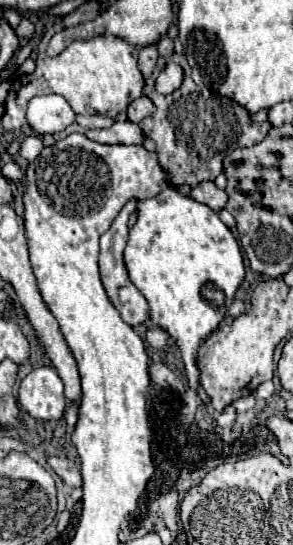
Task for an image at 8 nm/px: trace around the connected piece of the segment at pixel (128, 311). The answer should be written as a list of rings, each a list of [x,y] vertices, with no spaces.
[[[129,200],[123,210],[117,214],[115,222],[111,224],[111,228],[101,236],[101,256],[99,256],[99,272],[101,272],[101,282],[103,288],[111,300],[111,304],[117,308],[117,312],[121,314],[121,318],[129,324],[129,326],[141,326],[149,320],[149,304],[145,300],[145,296],[135,288],[135,284],[129,280],[127,268],[125,268],[125,260],[123,260],[123,250],[127,244],[127,236],[129,236],[129,228],[127,228],[127,220],[129,214],[135,212],[137,200]]]

